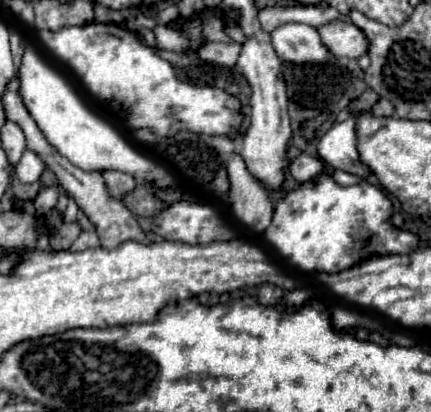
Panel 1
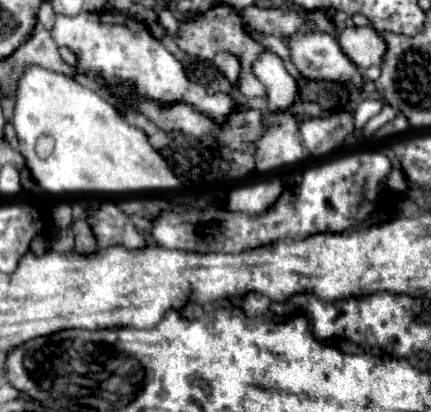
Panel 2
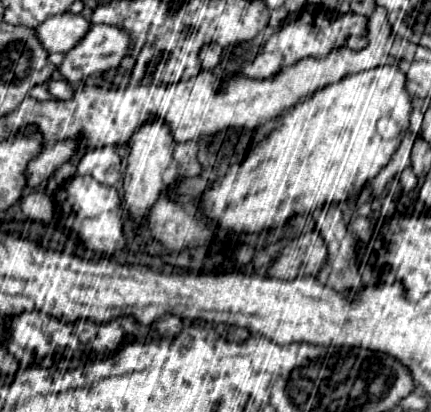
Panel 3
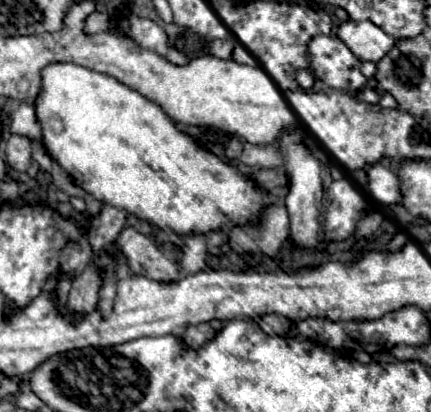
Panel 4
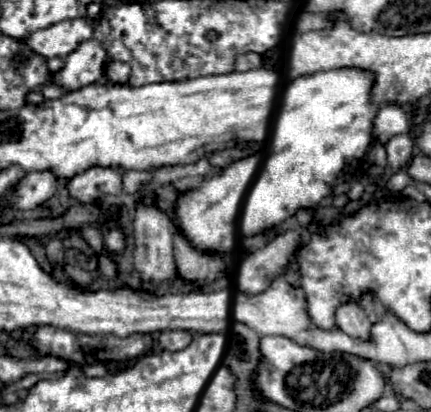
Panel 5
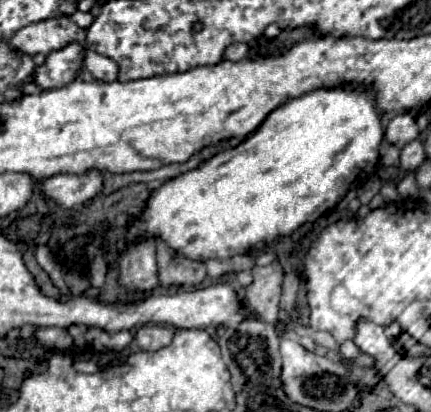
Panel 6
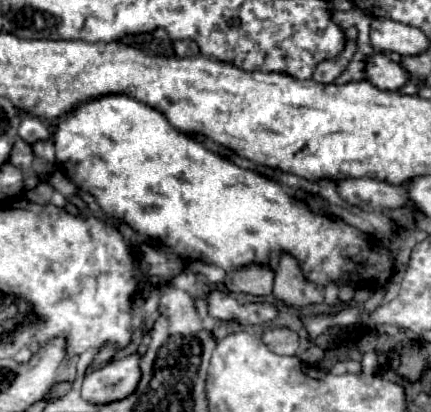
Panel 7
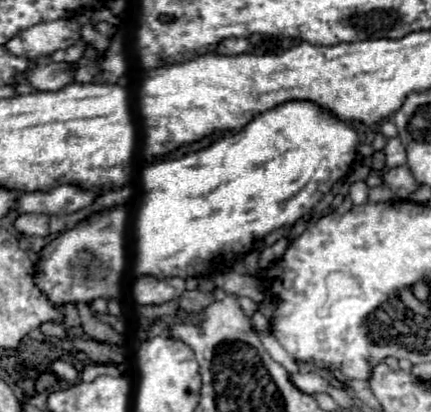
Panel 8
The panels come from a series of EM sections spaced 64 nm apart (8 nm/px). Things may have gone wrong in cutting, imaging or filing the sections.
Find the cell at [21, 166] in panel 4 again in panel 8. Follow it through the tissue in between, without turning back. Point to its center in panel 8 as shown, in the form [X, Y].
[394, 153]

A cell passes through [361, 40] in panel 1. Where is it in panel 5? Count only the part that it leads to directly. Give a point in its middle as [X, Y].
[59, 40]

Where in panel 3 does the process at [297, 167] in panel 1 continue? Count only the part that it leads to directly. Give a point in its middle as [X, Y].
[103, 165]

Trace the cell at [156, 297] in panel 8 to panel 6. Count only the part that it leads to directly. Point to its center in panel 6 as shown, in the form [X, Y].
[173, 271]

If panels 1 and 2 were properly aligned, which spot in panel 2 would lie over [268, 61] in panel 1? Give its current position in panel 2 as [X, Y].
[277, 66]

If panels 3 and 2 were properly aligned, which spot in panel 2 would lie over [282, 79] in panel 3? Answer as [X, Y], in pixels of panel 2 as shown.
[150, 93]

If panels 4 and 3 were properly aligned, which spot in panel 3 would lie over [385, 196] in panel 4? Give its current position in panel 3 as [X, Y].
[32, 186]

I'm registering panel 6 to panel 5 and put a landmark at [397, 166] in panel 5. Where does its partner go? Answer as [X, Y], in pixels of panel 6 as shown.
[413, 171]

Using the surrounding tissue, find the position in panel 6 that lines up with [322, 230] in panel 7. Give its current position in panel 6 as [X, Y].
[108, 230]

